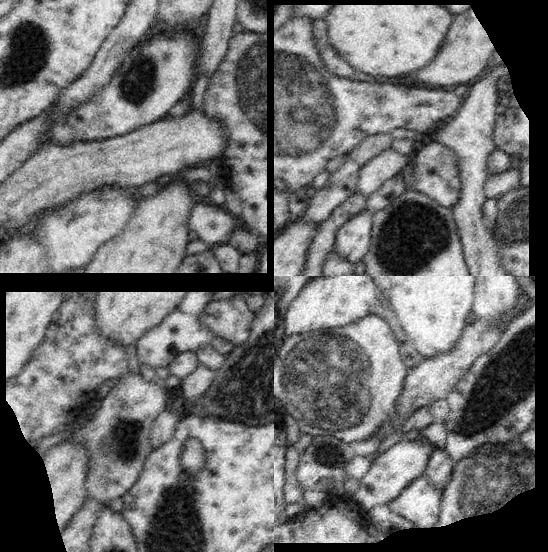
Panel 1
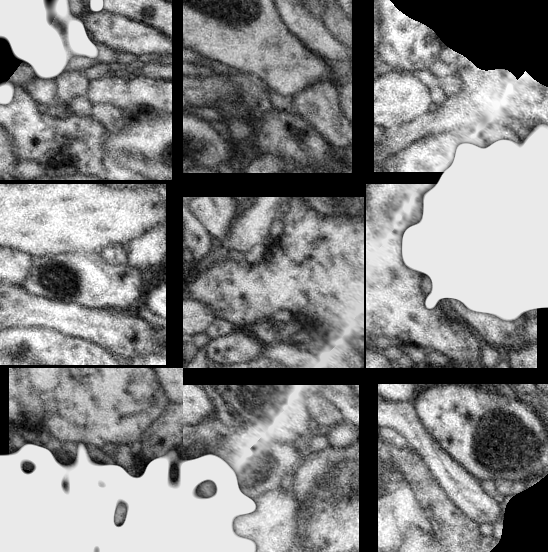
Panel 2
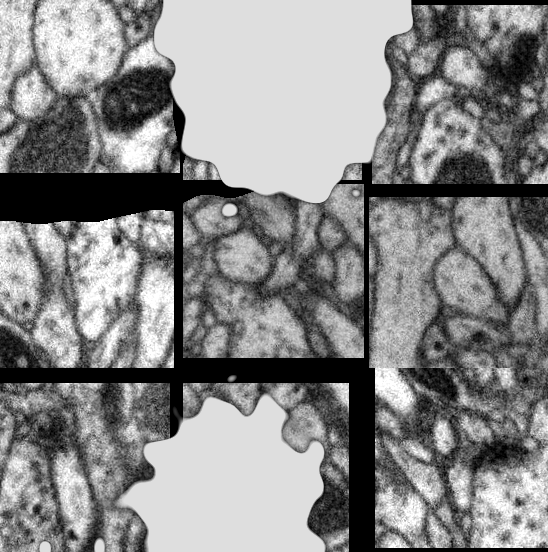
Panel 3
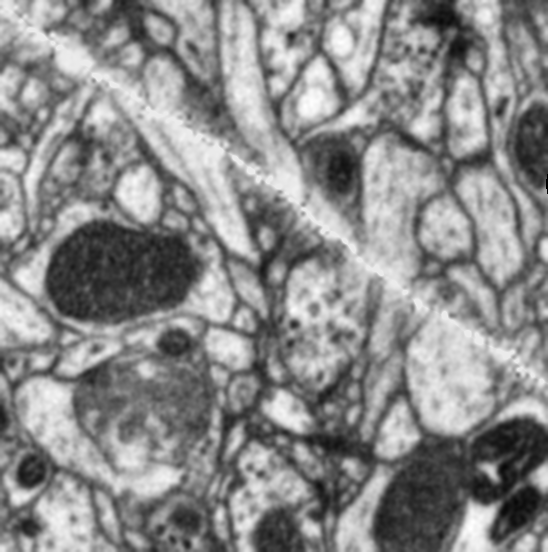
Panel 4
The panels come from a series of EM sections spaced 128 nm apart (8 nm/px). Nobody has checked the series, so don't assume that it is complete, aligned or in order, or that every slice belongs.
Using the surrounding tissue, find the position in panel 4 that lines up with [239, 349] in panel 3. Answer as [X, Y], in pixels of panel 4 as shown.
[71, 147]

